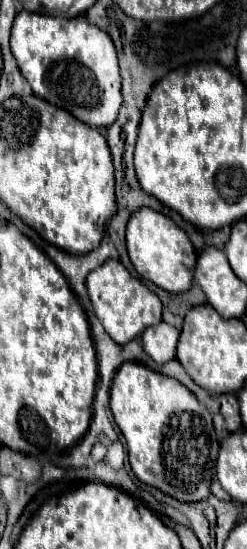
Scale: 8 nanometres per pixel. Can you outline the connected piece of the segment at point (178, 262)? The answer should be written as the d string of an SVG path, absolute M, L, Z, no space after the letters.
M138 209L136 217L128 221L126 245L128 245L128 255L134 269L144 279L152 281L154 285L158 285L168 293L184 293L192 287L198 253L192 247L188 235L166 215L152 209Z

